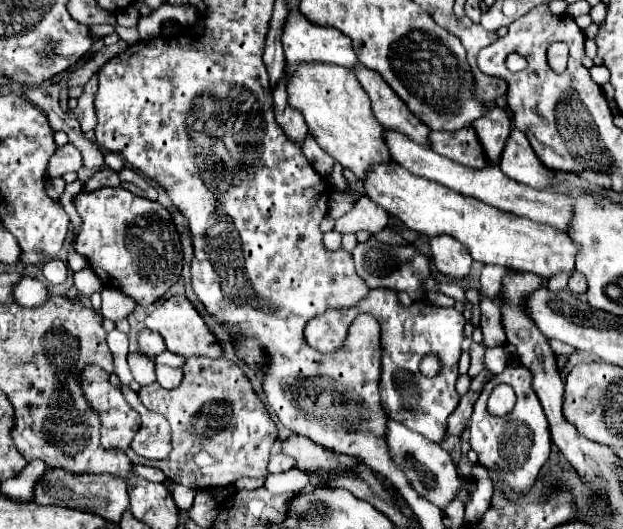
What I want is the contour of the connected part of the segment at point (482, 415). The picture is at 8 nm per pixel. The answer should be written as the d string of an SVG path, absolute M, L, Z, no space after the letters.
M531 373L523 375L527 379L497 379L497 383L507 383L513 387L515 395L517 395L517 403L513 407L513 411L509 411L507 415L495 417L489 415L487 411L487 399L491 395L493 387L493 379L489 379L479 395L479 399L473 405L473 415L471 415L471 449L477 453L479 463L483 467L487 467L493 473L501 473L503 479L515 489L515 491L529 491L537 479L539 469L543 467L543 463L549 459L551 453L551 435L549 435L549 425L543 413L543 407L533 391L533 379Z

